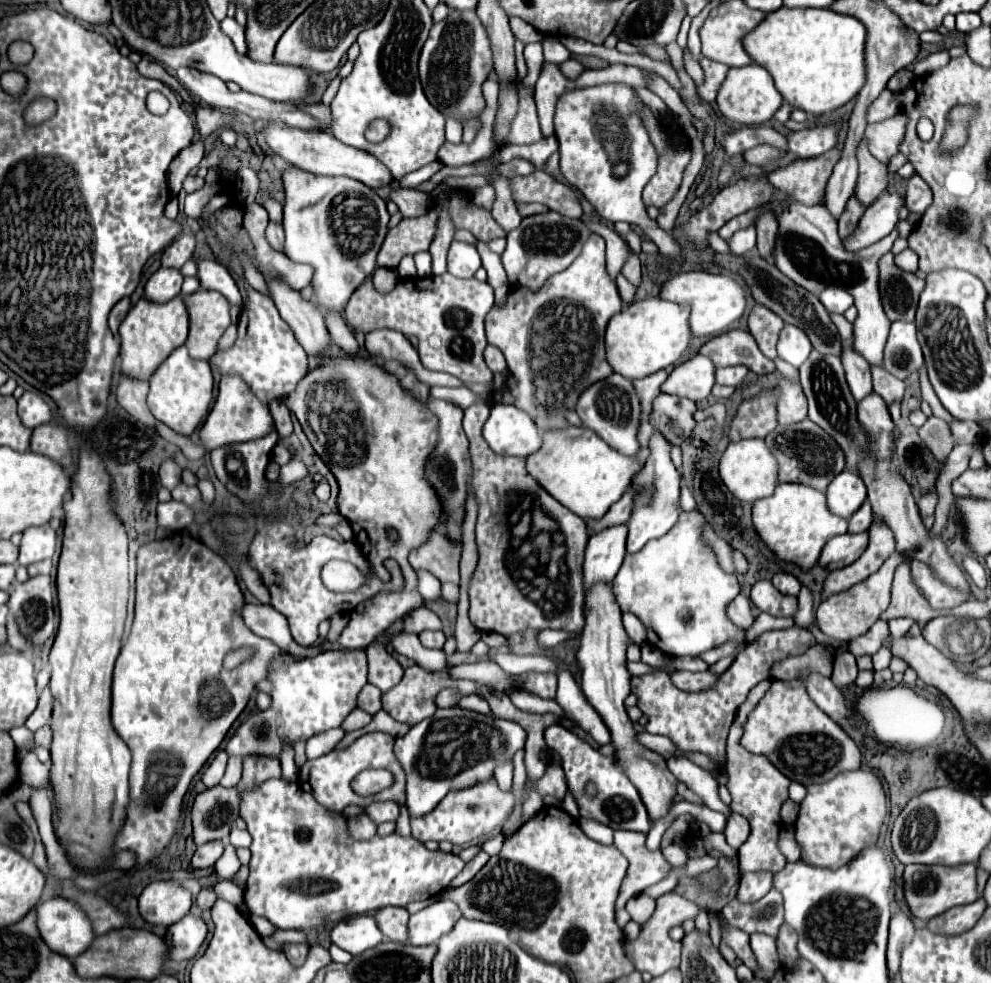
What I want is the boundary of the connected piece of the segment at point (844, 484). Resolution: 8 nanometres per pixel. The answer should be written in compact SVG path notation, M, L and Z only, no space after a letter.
M843 470L827 488L827 504L833 514L849 518L867 498L865 482L857 472Z

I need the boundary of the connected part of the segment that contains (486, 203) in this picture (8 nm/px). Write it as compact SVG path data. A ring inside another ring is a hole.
M491 186L477 188L477 190L473 190L471 200L473 200L477 206L481 206L481 208L485 208L485 210L491 212L491 210L493 210L493 202L495 202L495 190L493 190Z

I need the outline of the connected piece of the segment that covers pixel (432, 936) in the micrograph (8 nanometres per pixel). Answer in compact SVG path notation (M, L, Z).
M437 900L427 908L411 914L409 920L409 944L425 946L437 944L443 934L449 934L455 922L461 918L461 910L451 900Z

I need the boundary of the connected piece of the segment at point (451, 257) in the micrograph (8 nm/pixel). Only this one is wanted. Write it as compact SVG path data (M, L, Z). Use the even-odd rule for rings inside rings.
M453 242L447 254L447 272L457 278L473 278L473 274L481 268L481 258L475 246L465 242Z

